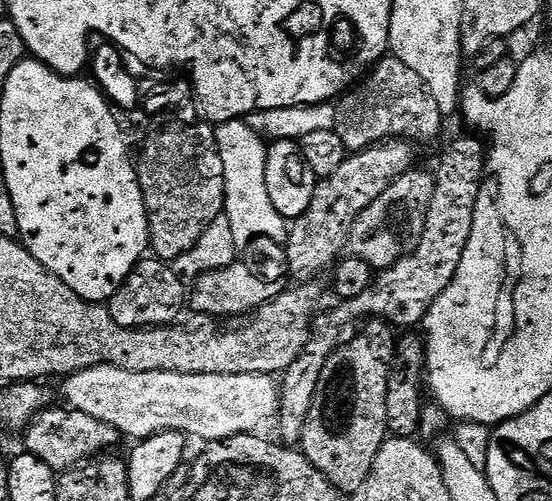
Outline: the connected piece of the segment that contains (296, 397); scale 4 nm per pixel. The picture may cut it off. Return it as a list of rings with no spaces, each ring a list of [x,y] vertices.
[[[471,136],[453,141],[444,150],[443,157],[439,160],[439,169],[434,169],[433,202],[425,218],[421,242],[416,248],[391,268],[382,269],[372,280],[369,290],[365,290],[365,294],[342,301],[338,305],[340,308],[333,309],[328,316],[319,314],[314,317],[305,348],[297,355],[296,361],[282,373],[281,383],[278,385],[277,421],[279,420],[279,432],[284,436],[284,441],[302,441],[305,418],[309,418],[309,410],[321,382],[321,370],[325,370],[325,362],[329,362],[340,344],[348,339],[352,331],[351,324],[358,325],[368,318],[378,318],[392,326],[400,324],[400,329],[403,330],[414,329],[427,317],[427,311],[447,289],[449,282],[453,282],[457,266],[461,266],[461,254],[465,254],[469,234],[473,234],[473,214],[487,170],[487,148],[484,141]]]

